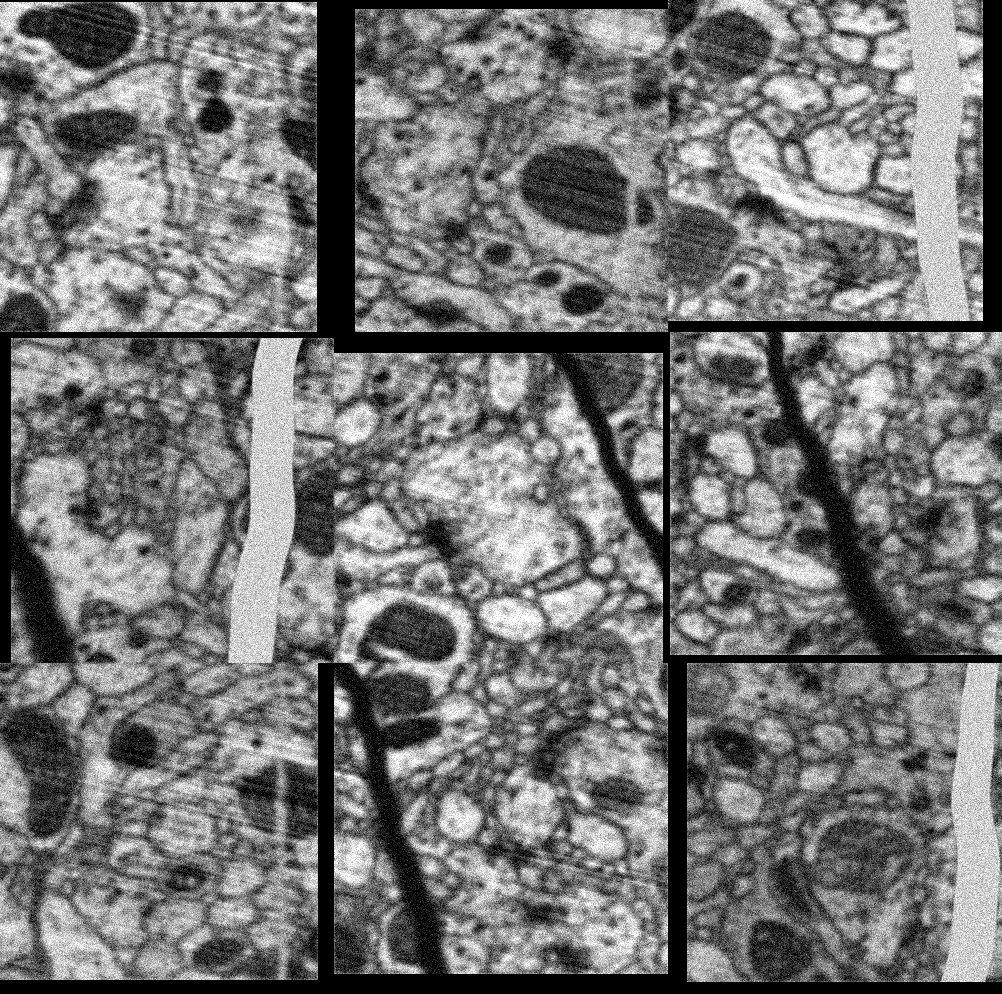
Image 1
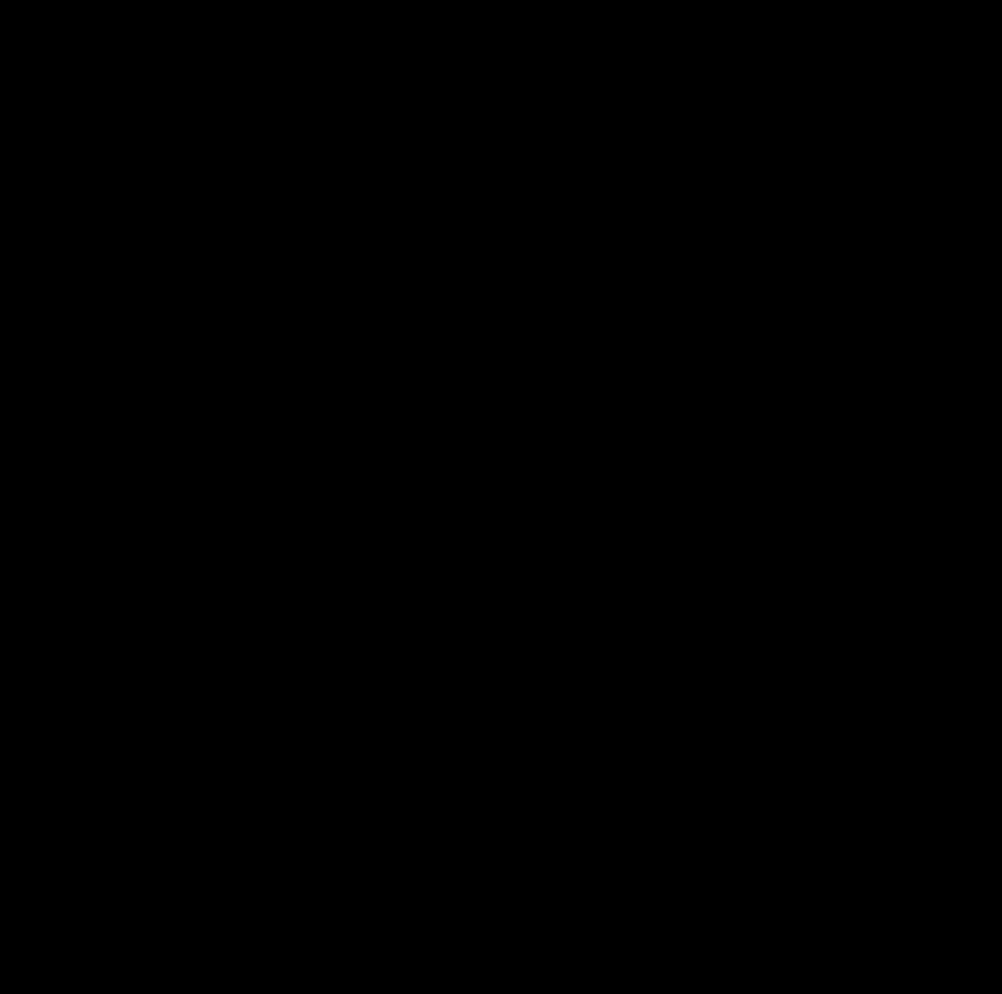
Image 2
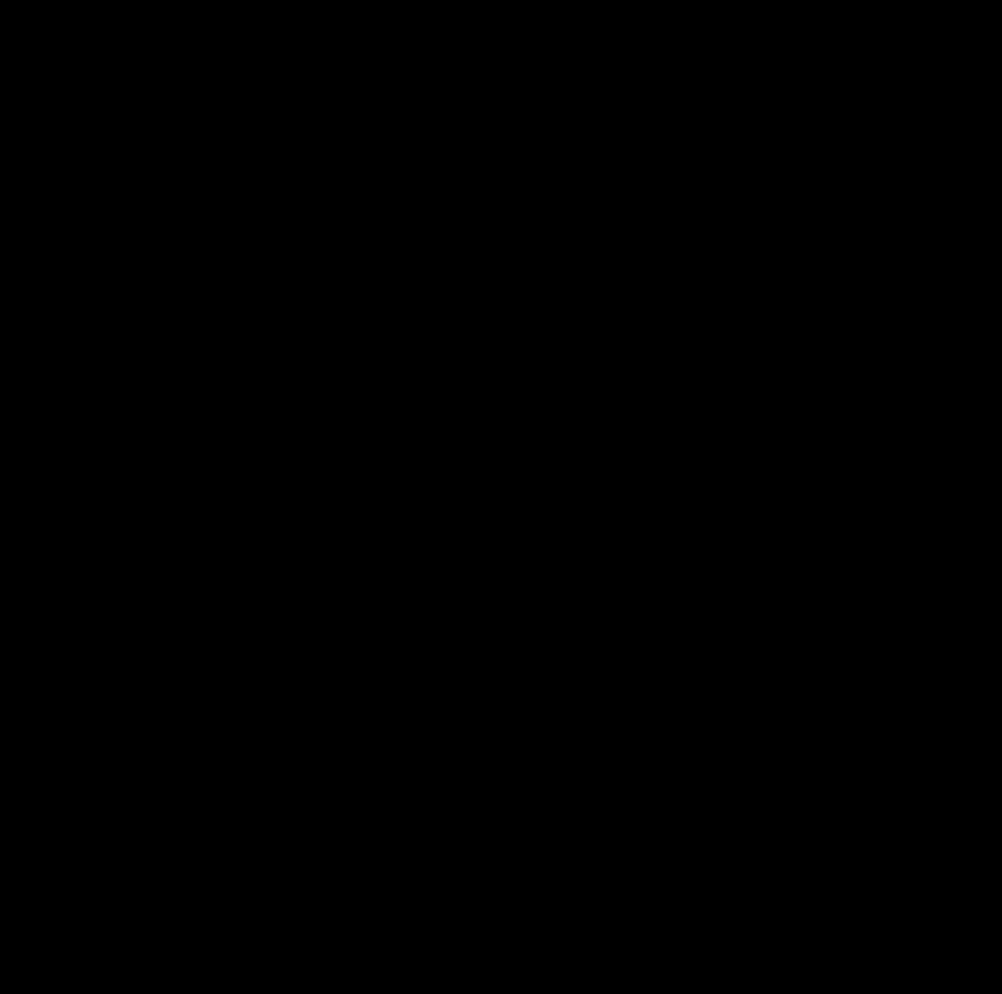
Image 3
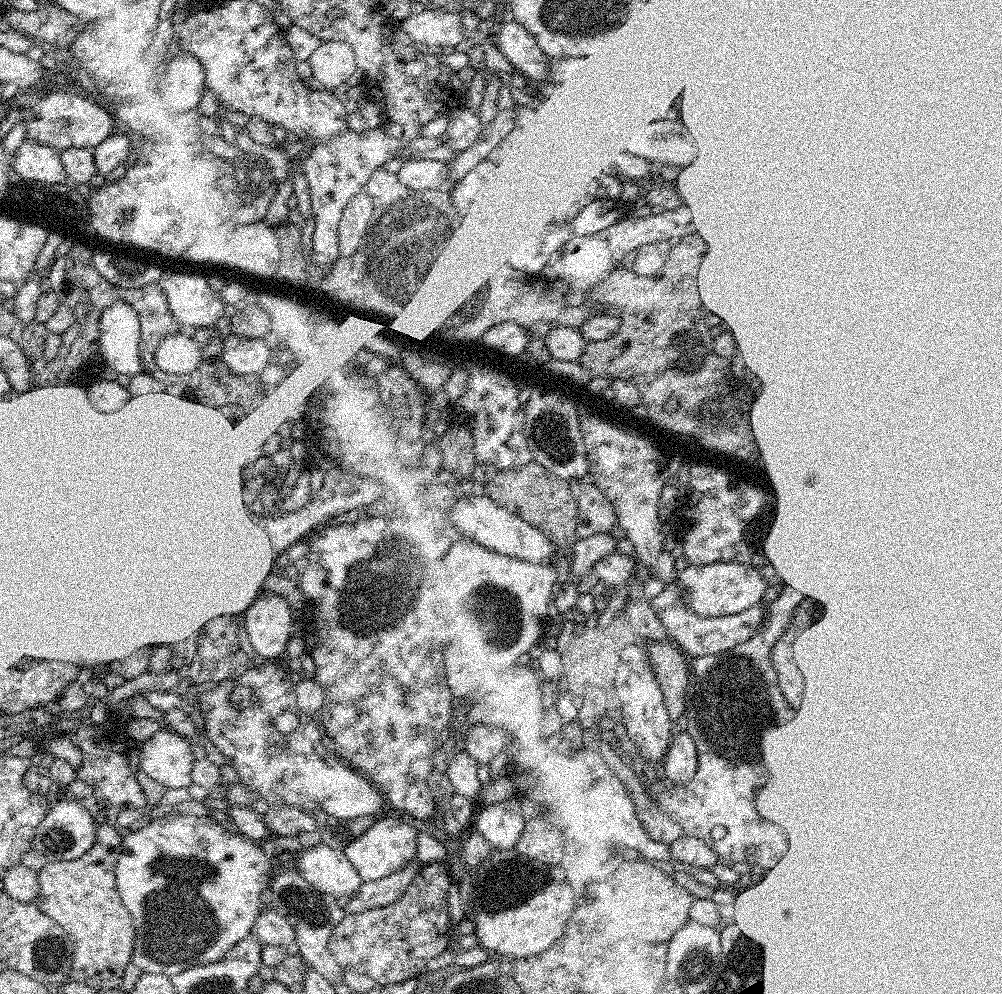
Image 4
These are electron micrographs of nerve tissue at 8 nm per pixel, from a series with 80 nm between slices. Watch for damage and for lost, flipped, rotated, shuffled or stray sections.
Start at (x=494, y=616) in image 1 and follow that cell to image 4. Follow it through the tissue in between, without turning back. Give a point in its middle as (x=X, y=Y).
(x=327, y=870)

